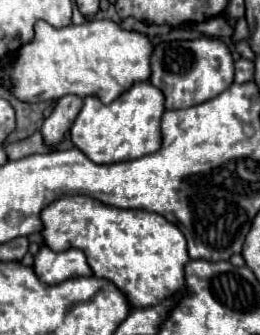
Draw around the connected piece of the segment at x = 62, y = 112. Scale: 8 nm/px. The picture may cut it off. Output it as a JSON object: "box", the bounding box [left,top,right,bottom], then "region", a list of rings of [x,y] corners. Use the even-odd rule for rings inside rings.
{"box":[42,95,82,145],"region":[[[66,95],[58,99],[54,111],[42,125],[42,137],[46,145],[58,145],[64,135],[70,131],[70,125],[74,123],[74,117],[78,115],[82,107],[82,97],[76,95]]]}

